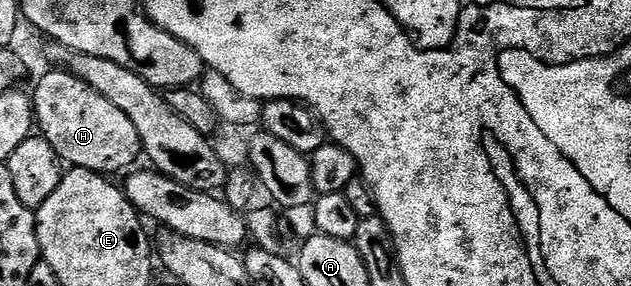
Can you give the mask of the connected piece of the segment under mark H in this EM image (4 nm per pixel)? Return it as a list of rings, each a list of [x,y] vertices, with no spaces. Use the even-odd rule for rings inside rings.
[[[55,70],[59,72],[47,72],[44,74],[43,77],[39,80],[39,85],[36,86],[35,92],[33,91],[33,107],[35,109],[35,124],[37,125],[38,131],[41,133],[41,135],[47,139],[49,142],[49,146],[53,146],[53,150],[57,150],[57,154],[59,155],[59,159],[63,161],[64,165],[70,166],[71,168],[84,168],[85,170],[89,170],[90,172],[101,172],[104,174],[112,174],[111,172],[119,172],[122,170],[122,168],[130,169],[132,166],[130,164],[135,164],[138,162],[138,160],[141,160],[141,153],[143,151],[143,147],[141,146],[141,138],[137,134],[137,129],[134,128],[133,122],[129,122],[129,114],[124,114],[122,110],[117,110],[117,106],[113,106],[113,102],[109,102],[109,98],[101,98],[101,94],[97,94],[97,90],[93,90],[91,87],[86,84],[81,78],[77,78],[72,74],[70,70]]]

